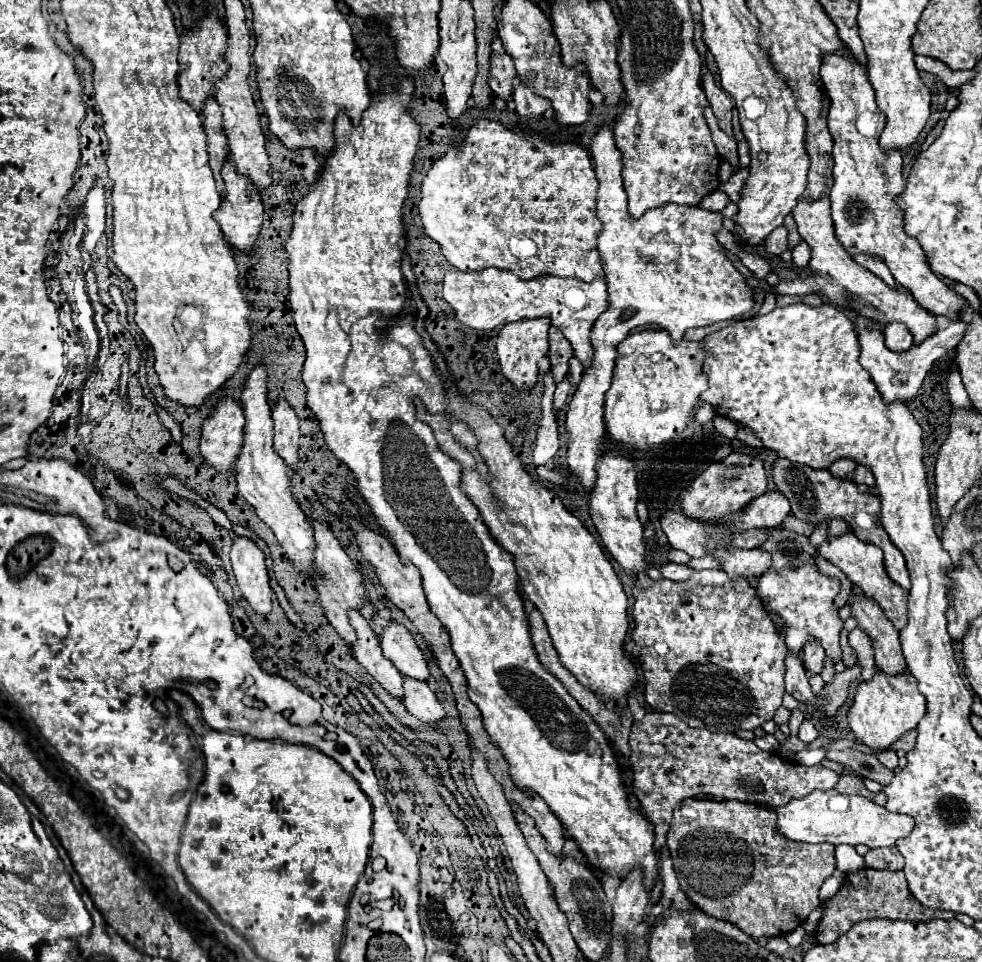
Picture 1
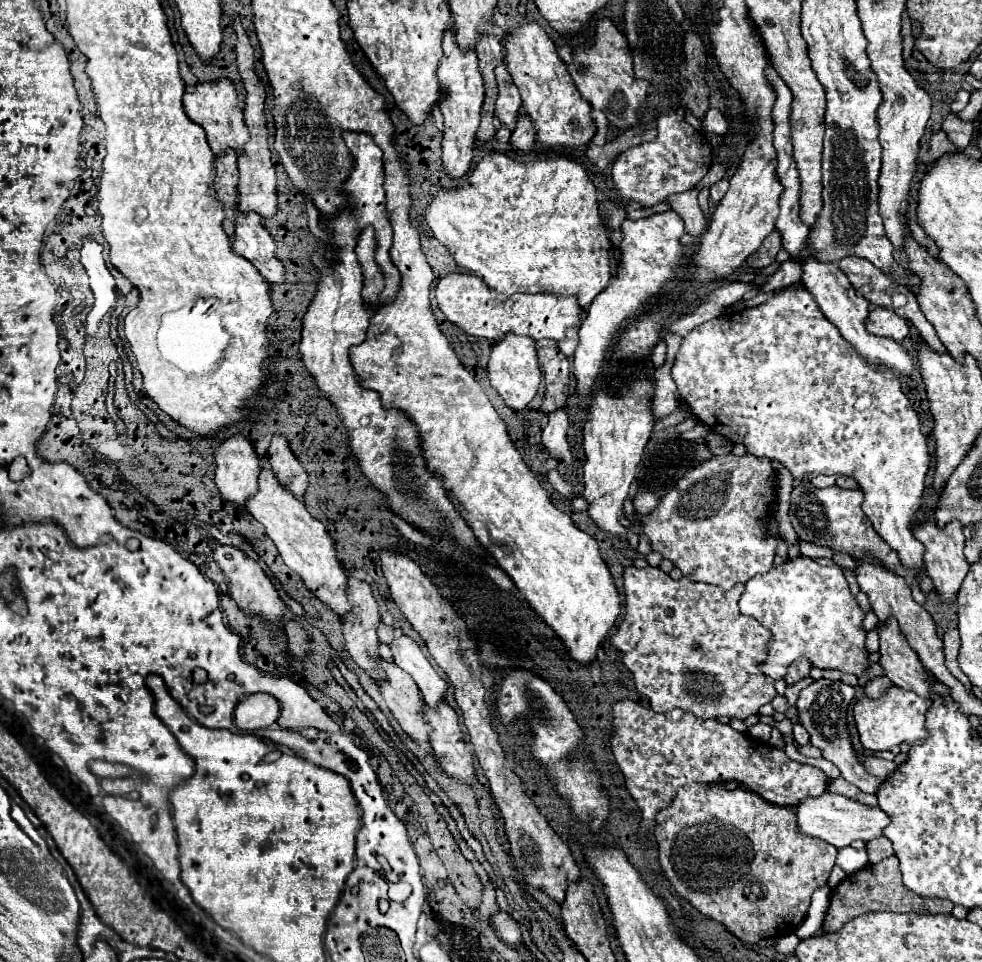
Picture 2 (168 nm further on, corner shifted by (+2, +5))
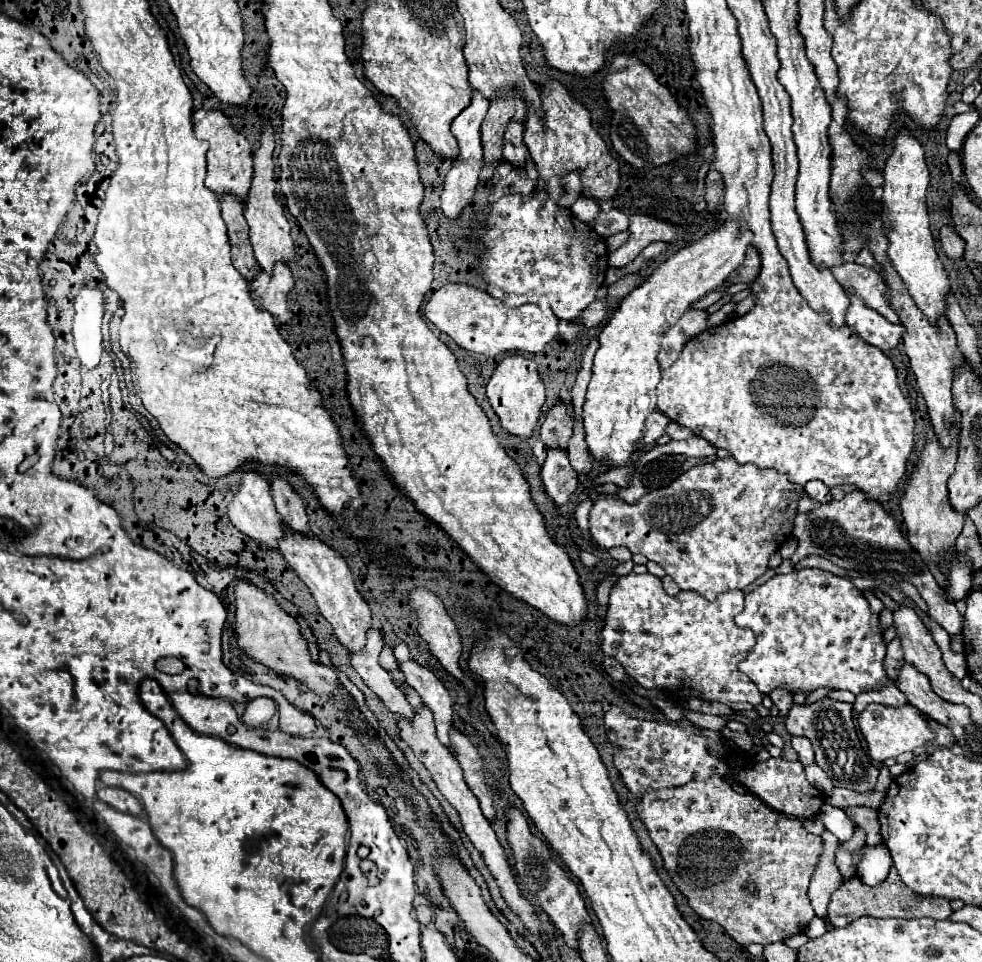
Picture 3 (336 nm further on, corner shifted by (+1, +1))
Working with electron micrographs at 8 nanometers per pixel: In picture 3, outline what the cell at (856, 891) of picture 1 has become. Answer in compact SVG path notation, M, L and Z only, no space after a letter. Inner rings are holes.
M891 868L889 876L885 882L877 886L867 886L861 882L861 878L853 876L851 880L843 882L839 890L833 892L829 908L827 908L827 918L835 928L843 928L849 922L861 918L861 916L870 916L873 918L935 918L935 920L947 920L951 916L951 906L945 902L945 898L921 898L913 894L903 882L901 876L897 874L895 868Z

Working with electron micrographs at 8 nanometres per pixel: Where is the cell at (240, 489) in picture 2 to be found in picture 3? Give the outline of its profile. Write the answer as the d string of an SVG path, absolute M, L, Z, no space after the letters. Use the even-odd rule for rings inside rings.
M247 470L241 474L239 486L233 490L233 500L227 506L227 514L229 514L235 528L239 528L241 532L249 534L251 538L255 538L271 548L277 548L277 540L283 536L281 518L275 510L275 504L273 504L271 492L269 492L269 482L263 478L261 472Z

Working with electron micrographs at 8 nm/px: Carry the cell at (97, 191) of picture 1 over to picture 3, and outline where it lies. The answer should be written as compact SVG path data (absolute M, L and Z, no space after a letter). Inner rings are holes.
M93 280L87 286L87 298L77 298L75 302L75 322L73 322L73 340L77 358L83 366L95 368L101 360L101 328L105 316L105 296L99 290L99 282Z

